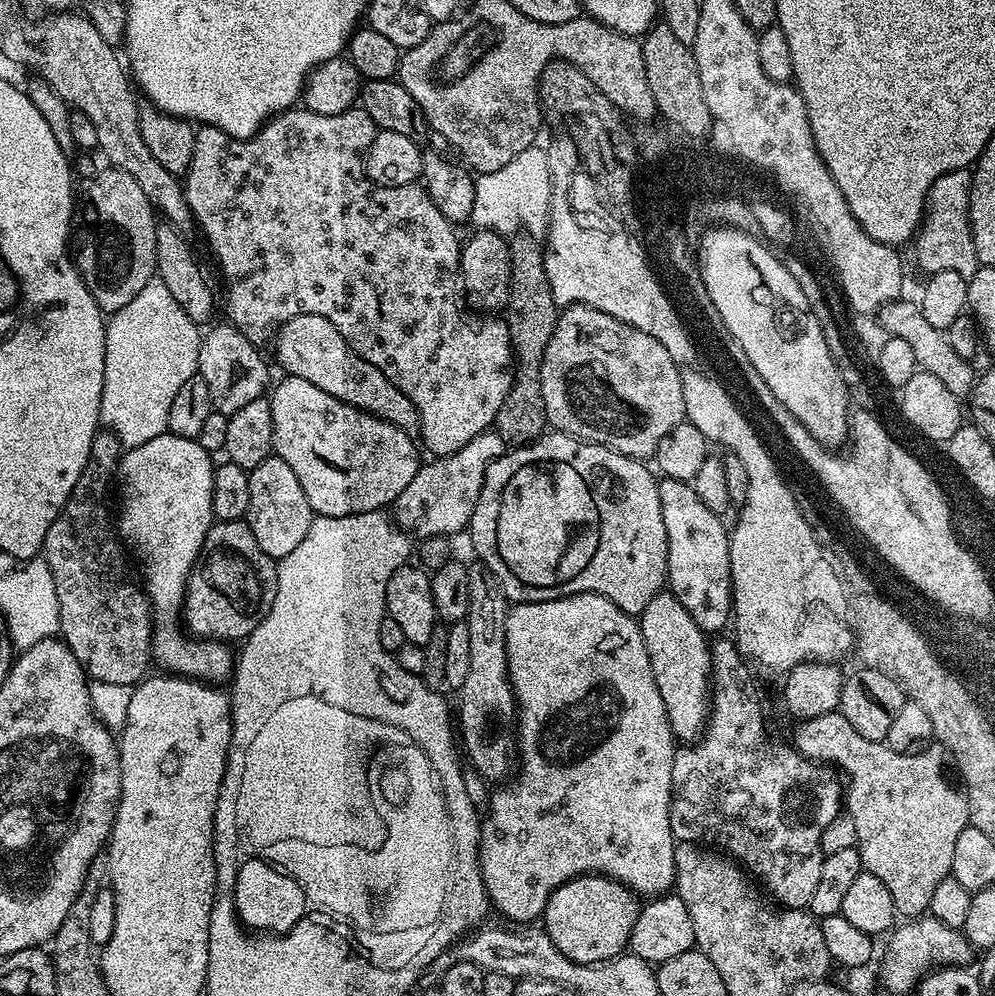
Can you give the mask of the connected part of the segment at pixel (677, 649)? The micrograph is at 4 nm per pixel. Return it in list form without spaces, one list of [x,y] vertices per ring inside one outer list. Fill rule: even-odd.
[[[668,590],[650,598],[646,610],[642,610],[639,614],[638,623],[642,638],[646,642],[646,654],[650,658],[650,666],[654,670],[654,682],[658,682],[658,690],[662,694],[662,702],[670,718],[672,732],[676,735],[677,741],[695,741],[710,715],[710,681],[714,673],[709,637],[704,629],[699,628],[694,622],[694,618],[690,618],[686,606],[682,606],[682,602],[678,602],[678,598]]]

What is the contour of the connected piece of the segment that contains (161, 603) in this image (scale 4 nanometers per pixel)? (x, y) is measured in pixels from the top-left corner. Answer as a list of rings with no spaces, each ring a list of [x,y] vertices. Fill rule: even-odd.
[[[163,432],[158,438],[150,438],[150,442],[129,448],[121,455],[118,484],[119,480],[118,532],[126,544],[128,539],[127,547],[136,551],[144,567],[143,583],[152,605],[155,663],[177,676],[205,682],[227,681],[234,672],[234,652],[228,649],[231,647],[216,638],[191,640],[180,633],[180,603],[186,600],[186,585],[201,559],[206,536],[214,523],[213,453],[207,452],[196,439]]]

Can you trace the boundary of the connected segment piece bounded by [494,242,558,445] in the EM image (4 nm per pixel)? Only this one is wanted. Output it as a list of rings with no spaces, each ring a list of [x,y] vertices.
[[[539,243],[511,245],[512,273],[511,273],[511,299],[510,308],[516,311],[516,317],[511,317],[512,351],[518,361],[514,372],[512,388],[508,391],[506,402],[502,402],[502,410],[498,410],[495,431],[509,445],[528,444],[539,441],[545,433],[546,417],[544,414],[544,395],[540,385],[540,363],[544,357],[546,346],[552,337],[556,325],[558,305],[550,278],[546,252]]]

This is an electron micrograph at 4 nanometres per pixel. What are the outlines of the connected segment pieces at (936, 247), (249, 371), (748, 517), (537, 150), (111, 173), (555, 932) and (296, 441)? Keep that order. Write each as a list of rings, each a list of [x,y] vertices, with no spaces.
[[[968,170],[942,174],[928,191],[923,221],[914,237],[916,264],[924,274],[954,270],[969,278],[978,267],[974,240],[968,221],[968,191],[972,189],[972,173]]]
[[[223,323],[217,328],[209,327],[200,337],[198,375],[206,382],[206,386],[210,386],[213,409],[230,417],[242,410],[242,406],[261,399],[269,391],[273,380],[268,373],[268,364],[260,354],[261,349],[250,338],[246,338],[244,332],[232,327],[231,323]]]
[[[688,370],[682,376],[682,394],[686,398],[686,420],[687,423],[693,424],[698,430],[702,430],[702,434],[713,445],[721,444],[724,448],[729,448],[727,451],[738,458],[738,462],[742,462],[742,466],[746,470],[748,478],[748,497],[744,500],[742,507],[739,509],[740,517],[736,520],[736,529],[733,527],[730,532],[728,541],[728,549],[730,550],[730,562],[732,563],[732,586],[730,594],[733,598],[732,611],[734,613],[734,628],[736,624],[736,636],[734,635],[734,643],[737,652],[744,657],[745,661],[753,662],[760,668],[768,668],[770,671],[781,672],[787,674],[796,668],[799,664],[805,662],[836,662],[839,661],[839,656],[844,656],[848,651],[853,651],[854,639],[849,623],[845,619],[845,604],[844,597],[841,595],[840,586],[836,583],[835,577],[832,576],[831,568],[820,561],[819,548],[816,545],[819,543],[815,536],[815,527],[804,517],[804,512],[800,509],[800,504],[796,501],[794,493],[788,489],[786,481],[780,477],[780,472],[776,469],[776,464],[772,461],[772,456],[768,453],[766,445],[760,441],[760,436],[756,433],[756,428],[750,421],[744,417],[744,412],[738,405],[732,401],[732,396],[715,380],[712,376],[707,376],[704,372],[692,372],[696,370]]]
[[[533,146],[522,150],[522,154],[508,160],[502,170],[477,175],[475,181],[476,197],[472,202],[470,220],[476,223],[477,229],[492,229],[501,233],[506,228],[524,227],[532,235],[529,237],[545,235],[552,176],[548,173],[548,153],[543,147]]]
[[[104,166],[104,169],[92,180],[88,188],[88,201],[84,204],[84,241],[80,244],[78,267],[80,277],[86,282],[94,302],[98,302],[101,312],[111,314],[122,310],[146,282],[154,278],[156,271],[156,225],[158,213],[153,208],[146,190],[138,186],[130,174],[121,168]]]
[[[585,874],[575,880],[568,880],[548,900],[542,917],[543,931],[570,958],[579,964],[601,964],[604,960],[613,960],[628,948],[628,939],[634,930],[634,922],[638,918],[642,904],[635,892],[631,892],[625,884],[603,874]]]
[[[285,375],[283,379],[270,392],[274,414],[272,446],[275,455],[280,456],[290,470],[294,470],[302,485],[302,494],[306,494],[306,502],[310,502],[313,513],[316,516],[342,518],[363,512],[379,512],[395,504],[398,494],[410,486],[414,474],[418,474],[420,469],[422,457],[416,453],[417,441],[398,426],[334,398],[326,394],[326,390],[318,390],[318,386],[302,378]]]

